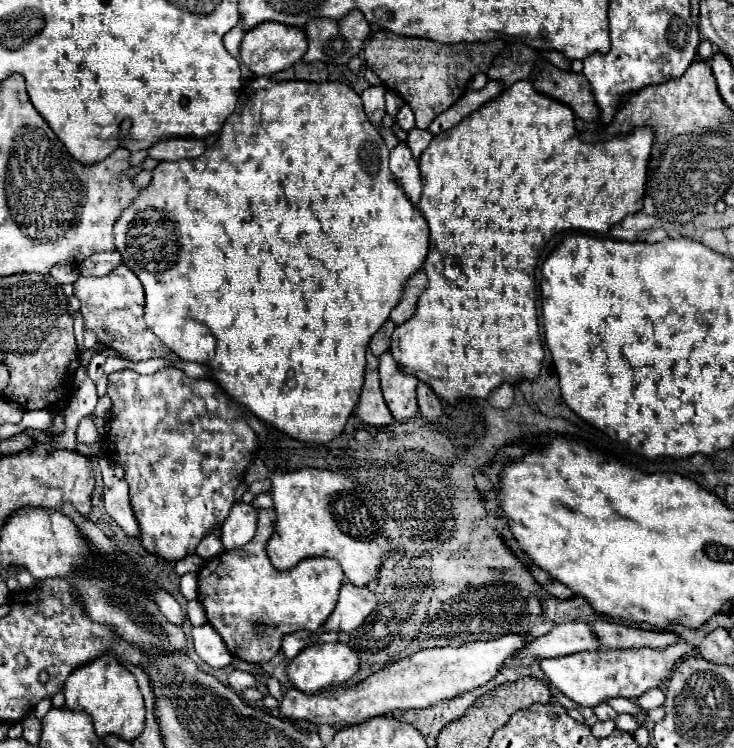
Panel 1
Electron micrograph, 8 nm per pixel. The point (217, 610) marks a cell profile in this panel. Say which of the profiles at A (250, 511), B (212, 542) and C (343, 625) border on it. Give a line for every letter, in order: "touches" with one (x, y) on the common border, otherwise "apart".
A: touches (251, 538)
B: touches (214, 556)
C: touches (334, 607)

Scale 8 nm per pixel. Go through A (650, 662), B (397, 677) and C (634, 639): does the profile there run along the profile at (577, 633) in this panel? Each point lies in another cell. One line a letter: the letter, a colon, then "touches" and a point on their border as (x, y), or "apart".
A: touches (571, 653)
B: touches (518, 650)
C: touches (595, 635)

